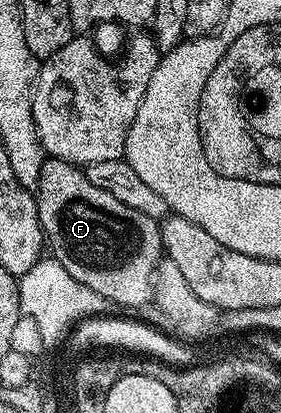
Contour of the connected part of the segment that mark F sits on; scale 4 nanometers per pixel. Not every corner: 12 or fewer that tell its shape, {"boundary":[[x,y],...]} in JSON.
{"boundary":[[43,161],[49,253],[107,303],[144,308],[162,227]]}

